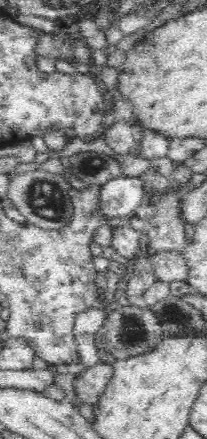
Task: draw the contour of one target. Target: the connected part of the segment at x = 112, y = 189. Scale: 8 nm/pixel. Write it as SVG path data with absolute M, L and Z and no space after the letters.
M121 175L104 183L98 193L98 213L107 221L134 214L141 205L143 182L139 177Z

